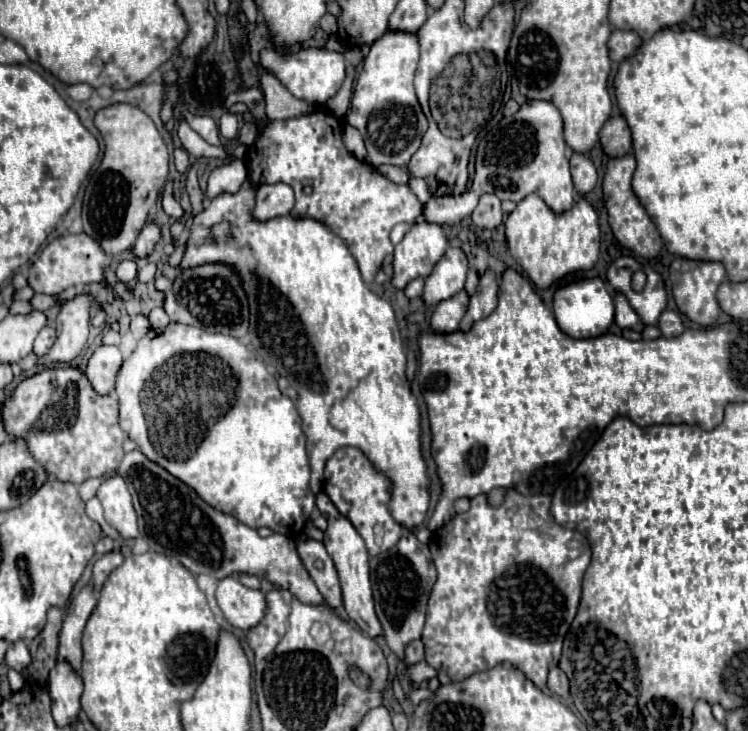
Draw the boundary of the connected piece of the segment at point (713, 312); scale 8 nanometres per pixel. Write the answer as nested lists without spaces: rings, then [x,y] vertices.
[[[675,258],[669,268],[669,278],[673,282],[673,298],[679,308],[691,322],[699,326],[711,326],[719,316],[719,304],[715,292],[719,284],[725,280],[725,268],[721,262],[703,262],[689,258]]]

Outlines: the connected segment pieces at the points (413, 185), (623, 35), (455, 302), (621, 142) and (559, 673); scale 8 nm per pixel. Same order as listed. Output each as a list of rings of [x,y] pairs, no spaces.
[[[409,178],[407,186],[409,186],[409,190],[411,190],[419,200],[421,200],[421,204],[425,204],[425,202],[431,198],[425,180],[421,180],[421,178]]]
[[[613,30],[607,46],[609,46],[609,58],[621,62],[625,56],[631,56],[641,46],[641,38],[633,30]]]
[[[465,290],[457,292],[455,296],[441,300],[431,316],[431,328],[435,332],[455,332],[459,328],[459,322],[467,310],[469,296]]]
[[[611,116],[601,132],[599,142],[607,156],[625,156],[631,152],[631,132],[623,116]]]
[[[555,666],[555,668],[549,670],[547,688],[549,688],[553,694],[561,696],[561,698],[569,698],[569,680],[567,680],[567,676],[565,676],[565,672],[563,672],[561,668]]]

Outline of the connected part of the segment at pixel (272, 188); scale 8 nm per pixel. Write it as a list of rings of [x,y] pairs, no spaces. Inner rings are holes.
[[[261,184],[257,190],[257,204],[253,216],[259,220],[269,220],[273,216],[281,216],[291,212],[295,206],[295,194],[289,184]]]

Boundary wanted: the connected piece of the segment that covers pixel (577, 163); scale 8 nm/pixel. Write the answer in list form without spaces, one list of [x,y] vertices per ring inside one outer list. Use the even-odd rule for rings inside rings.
[[[585,154],[571,156],[571,176],[579,194],[589,194],[597,182],[597,170]]]

